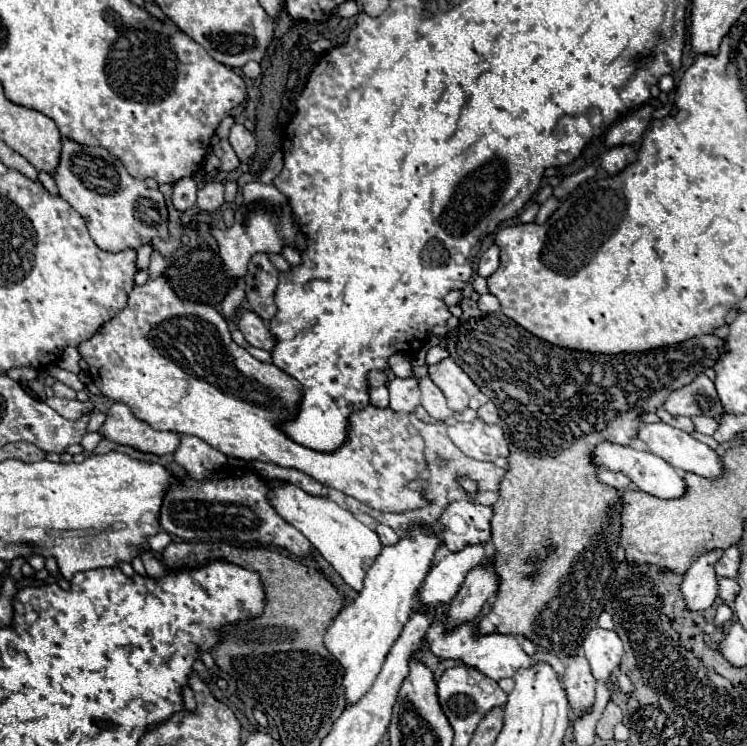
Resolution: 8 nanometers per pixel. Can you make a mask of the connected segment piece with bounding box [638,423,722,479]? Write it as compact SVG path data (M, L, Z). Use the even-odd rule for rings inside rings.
M642 425L638 431L638 439L642 439L648 445L650 453L662 457L676 469L690 471L710 479L722 475L722 463L716 451L712 451L708 445L692 439L688 433L672 425Z

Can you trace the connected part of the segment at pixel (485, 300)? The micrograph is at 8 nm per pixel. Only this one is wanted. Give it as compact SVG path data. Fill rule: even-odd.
M492 293L480 295L478 307L480 307L484 313L496 313L496 311L500 311L500 303L498 303L498 299L496 299Z

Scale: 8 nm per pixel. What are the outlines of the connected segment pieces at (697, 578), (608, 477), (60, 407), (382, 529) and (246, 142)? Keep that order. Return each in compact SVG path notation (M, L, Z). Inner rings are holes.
M722 549L698 557L684 573L682 597L686 611L706 611L716 601L718 587L716 587L716 573L712 563L718 559L718 555L722 555Z
M600 471L598 473L598 481L604 483L604 485L610 485L618 491L622 491L624 487L630 485L630 479L626 479L624 475L618 475L618 473L612 473L612 471Z
M52 397L46 401L54 411L58 411L64 419L78 421L82 415L88 415L94 411L94 405L90 401L78 401L78 399L58 399Z
M382 523L376 525L376 533L378 533L382 545L390 545L390 543L396 543L396 541L398 541L398 535L396 535L390 527L386 527L386 525L382 525Z
M236 123L230 131L230 145L234 147L234 151L242 163L246 163L250 159L250 155L256 151L254 135L240 123Z

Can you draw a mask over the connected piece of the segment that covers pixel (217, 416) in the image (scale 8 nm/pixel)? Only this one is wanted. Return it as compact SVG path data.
M164 275L156 277L156 279L148 279L144 285L136 285L130 293L130 303L110 321L106 321L90 339L82 341L78 345L78 353L82 355L82 359L88 363L90 367L90 377L94 381L94 385L100 389L100 393L112 401L118 401L118 403L124 403L132 409L134 417L148 423L152 429L156 431L174 431L174 433L184 433L184 435L194 435L194 437L200 437L204 439L208 445L212 445L214 449L222 451L224 455L228 457L236 457L236 459L244 459L244 461L266 461L266 463L274 463L274 465L280 465L280 467L292 467L292 469L298 469L306 475L310 475L312 479L320 481L322 485L326 487L334 487L350 497L356 497L358 501L374 507L376 511L406 511L406 509L418 509L422 505L426 505L426 499L422 495L422 491L410 491L408 489L408 483L414 481L414 479L420 479L422 473L426 471L426 461L424 461L424 439L420 437L420 433L414 429L414 425L410 423L408 415L402 415L402 413L396 413L396 411L390 411L390 409L376 409L372 405L368 405L366 409L362 409L360 413L354 413L350 417L350 433L348 433L348 441L336 449L334 453L320 453L320 451L312 451L308 447L302 447L298 443L294 443L290 437L286 437L280 429L278 429L278 423L294 417L298 413L298 401L300 401L300 385L296 379L288 377L282 369L274 367L272 363L262 363L258 359L254 359L244 347L238 347L232 339L230 339L230 329L228 329L228 323L226 319L210 305L206 303L196 303L196 301L188 301L188 299L180 299L172 287L172 281Z

